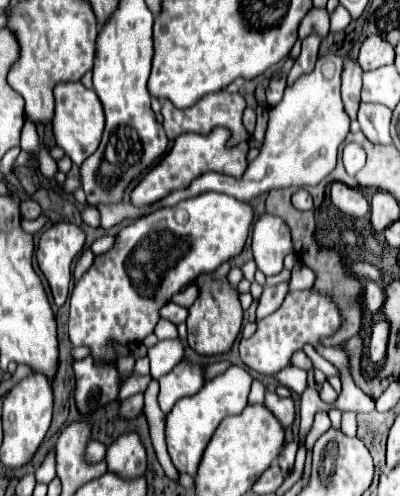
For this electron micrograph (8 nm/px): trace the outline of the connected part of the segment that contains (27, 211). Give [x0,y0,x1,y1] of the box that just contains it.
[20,199,40,219]

